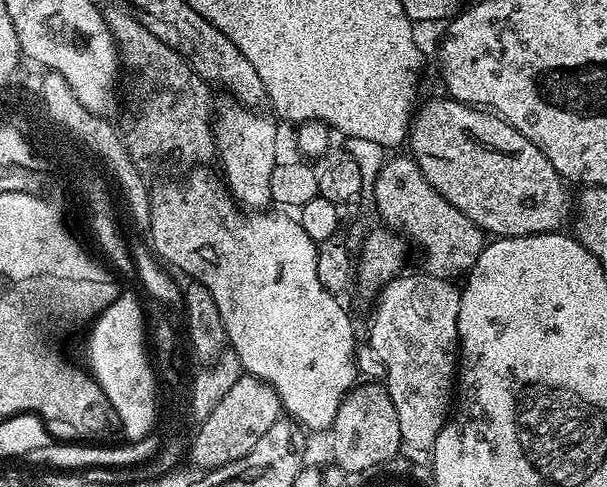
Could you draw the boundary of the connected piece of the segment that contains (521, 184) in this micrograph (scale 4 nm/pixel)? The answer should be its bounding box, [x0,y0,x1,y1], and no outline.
[407,96,570,238]

